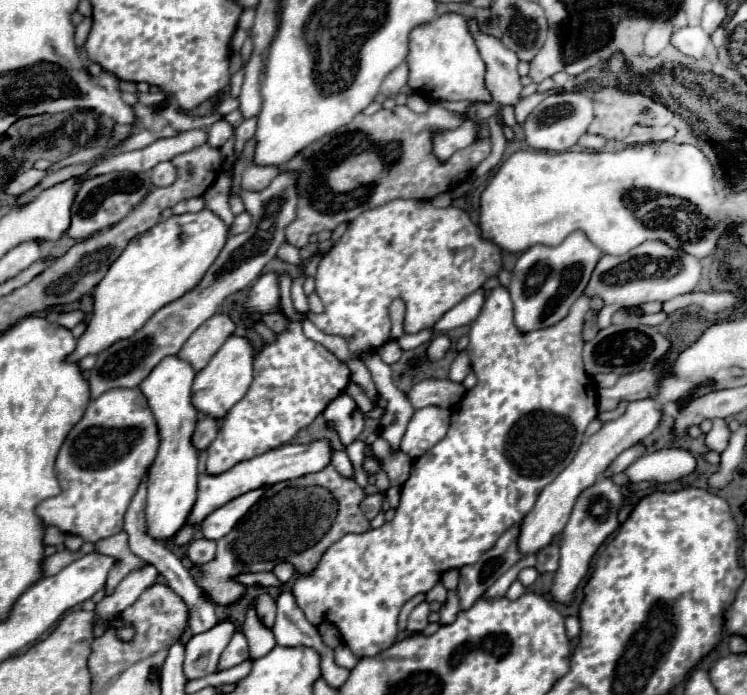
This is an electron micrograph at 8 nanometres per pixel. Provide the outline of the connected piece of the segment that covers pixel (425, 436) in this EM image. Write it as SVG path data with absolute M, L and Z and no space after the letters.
M426 406L414 412L408 430L400 442L400 450L412 458L420 458L428 448L440 442L450 426L450 410Z

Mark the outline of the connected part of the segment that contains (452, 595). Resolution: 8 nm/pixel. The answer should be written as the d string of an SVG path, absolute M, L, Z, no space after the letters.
M448 592L448 602L442 604L440 608L440 624L452 624L456 620L460 612L460 604L458 604L458 594L456 592Z

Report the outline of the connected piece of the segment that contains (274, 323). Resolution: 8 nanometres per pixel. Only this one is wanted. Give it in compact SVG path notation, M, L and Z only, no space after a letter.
M268 314L268 316L264 316L264 324L266 324L270 330L280 332L280 330L286 328L288 320L286 320L282 314Z

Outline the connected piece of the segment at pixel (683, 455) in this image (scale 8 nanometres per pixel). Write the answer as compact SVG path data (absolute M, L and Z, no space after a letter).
M670 446L640 456L634 464L626 468L630 482L650 482L650 484L670 484L686 478L696 470L696 456L682 446Z

